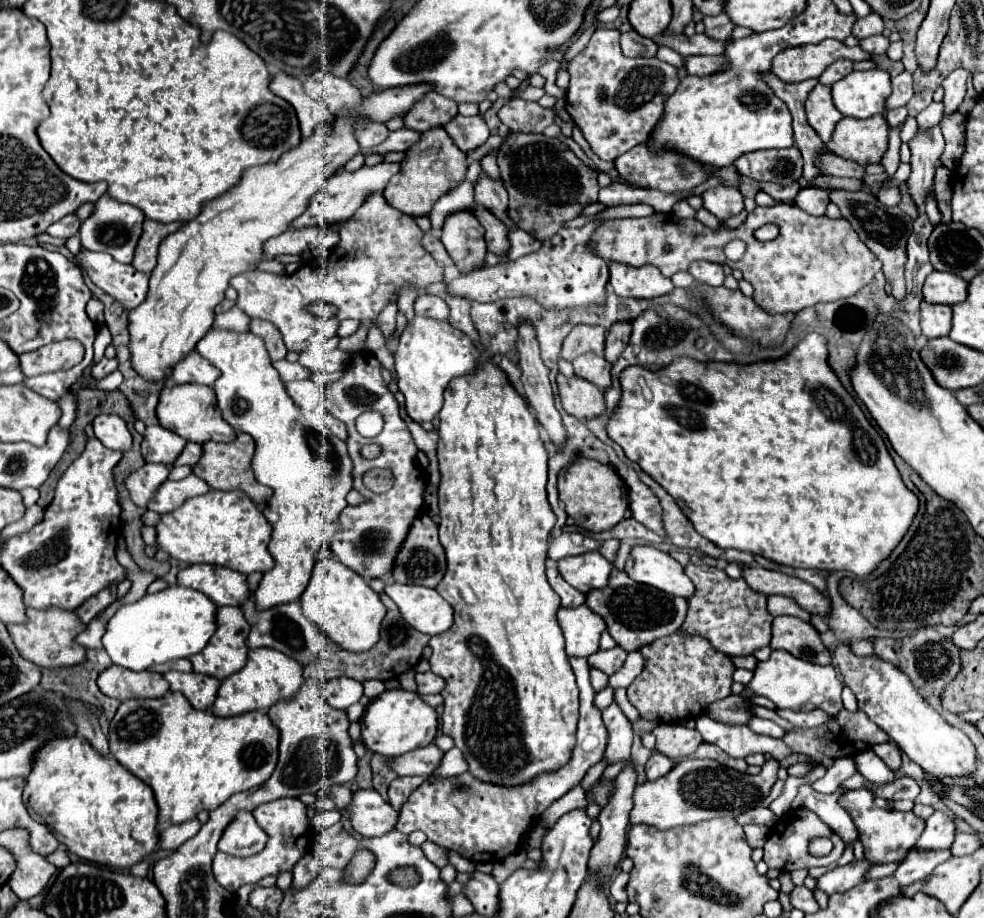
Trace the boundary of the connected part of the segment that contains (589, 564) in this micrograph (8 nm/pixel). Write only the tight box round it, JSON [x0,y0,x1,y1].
[558,551,612,593]

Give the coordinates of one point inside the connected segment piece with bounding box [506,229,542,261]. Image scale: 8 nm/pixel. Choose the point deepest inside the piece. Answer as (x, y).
(521, 243)

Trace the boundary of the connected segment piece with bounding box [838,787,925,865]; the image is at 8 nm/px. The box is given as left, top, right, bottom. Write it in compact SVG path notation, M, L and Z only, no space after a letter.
M866 787L842 793L840 799L838 799L838 803L854 819L854 825L858 827L858 831L860 831L860 835L864 839L866 859L872 859L878 865L890 863L890 861L904 860L925 827L925 822L922 819L918 819L910 811L908 813L900 813L900 811L886 811L886 809L876 807L874 805L874 793L870 789L866 789Z

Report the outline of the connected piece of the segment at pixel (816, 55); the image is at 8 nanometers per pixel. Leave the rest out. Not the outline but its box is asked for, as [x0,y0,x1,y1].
[772,39,870,83]

